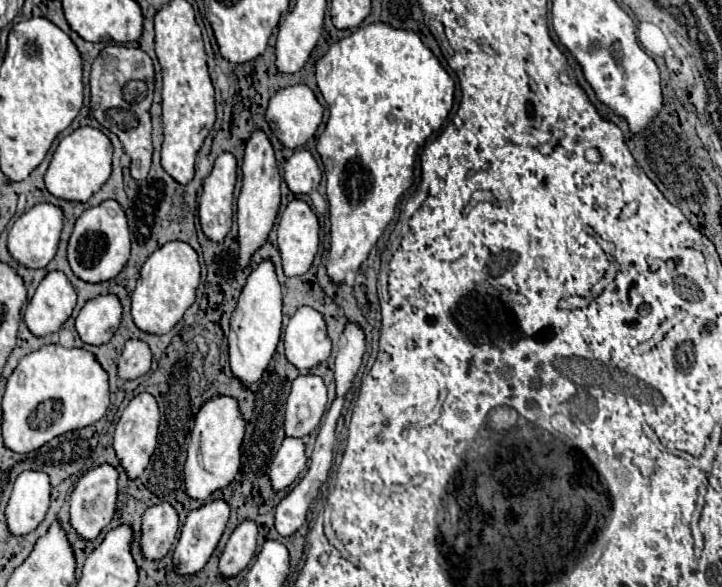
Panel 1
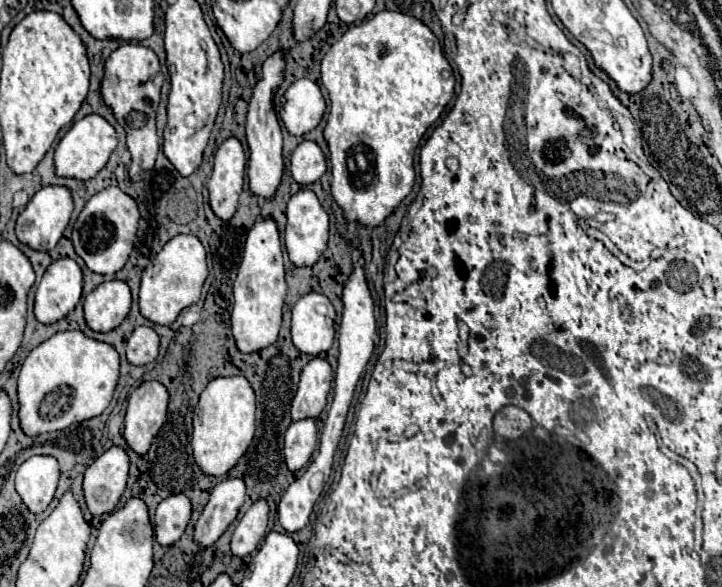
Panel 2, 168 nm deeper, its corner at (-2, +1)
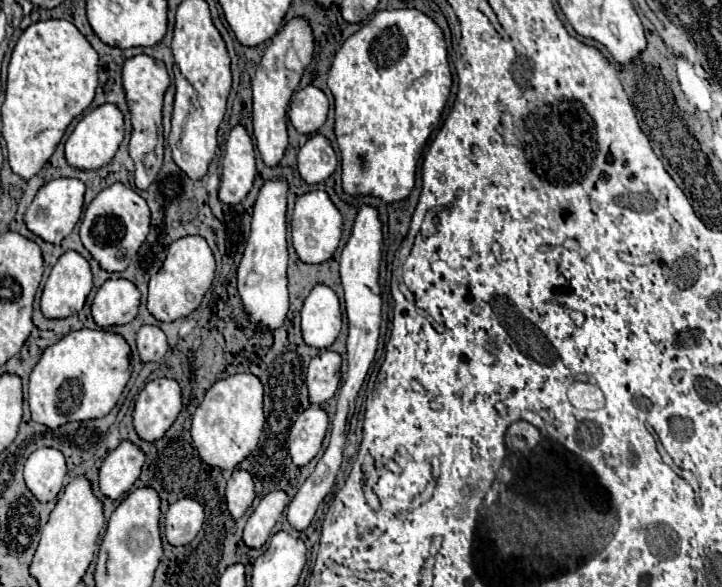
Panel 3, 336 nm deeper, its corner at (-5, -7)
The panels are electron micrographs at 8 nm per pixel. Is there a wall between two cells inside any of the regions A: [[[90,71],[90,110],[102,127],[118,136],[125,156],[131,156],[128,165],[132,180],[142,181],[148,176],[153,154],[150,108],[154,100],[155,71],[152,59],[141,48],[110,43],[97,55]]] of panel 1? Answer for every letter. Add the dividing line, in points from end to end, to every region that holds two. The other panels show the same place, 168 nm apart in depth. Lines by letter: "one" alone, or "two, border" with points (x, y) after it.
A: one

